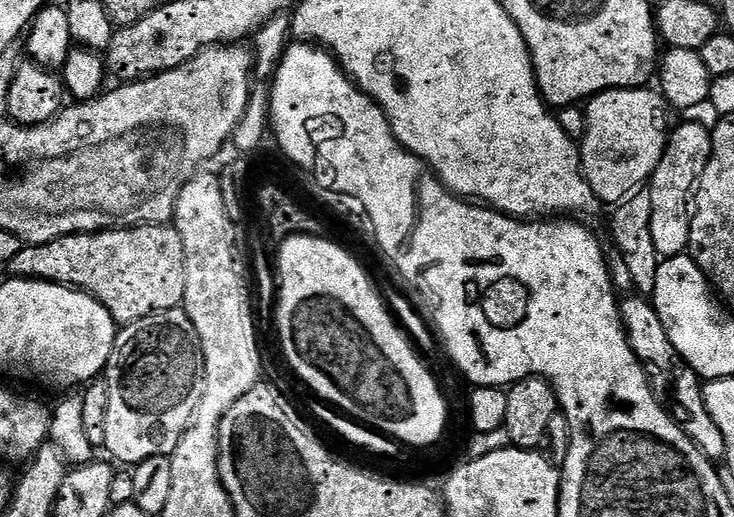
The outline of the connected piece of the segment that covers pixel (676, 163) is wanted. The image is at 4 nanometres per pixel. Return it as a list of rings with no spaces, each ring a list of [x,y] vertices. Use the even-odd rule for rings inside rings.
[[[680,124],[671,129],[662,154],[661,161],[652,174],[650,183],[646,191],[651,195],[651,205],[653,213],[651,219],[646,223],[653,234],[655,255],[660,258],[681,255],[687,249],[688,239],[690,238],[690,226],[692,225],[692,208],[690,205],[694,200],[694,193],[700,182],[700,175],[706,170],[706,162],[712,157],[712,134],[706,127],[700,124]]]

